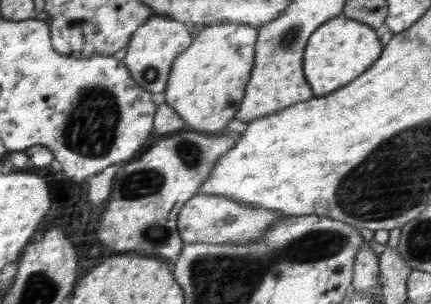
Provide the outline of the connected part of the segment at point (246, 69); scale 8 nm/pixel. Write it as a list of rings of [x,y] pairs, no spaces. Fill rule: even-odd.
[[[237,22],[211,24],[199,31],[195,45],[178,57],[166,91],[166,102],[175,105],[179,117],[197,131],[217,133],[233,117],[245,95],[254,65],[258,28]]]

